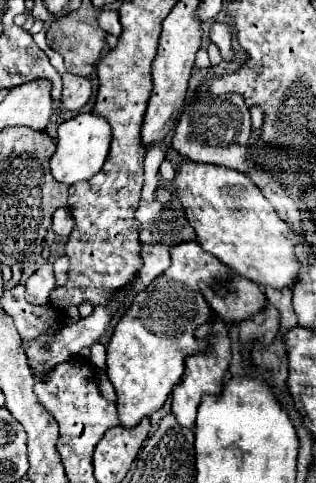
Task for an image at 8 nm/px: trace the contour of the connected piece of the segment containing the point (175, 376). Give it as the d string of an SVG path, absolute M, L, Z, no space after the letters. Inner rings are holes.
M196 241L172 247L170 253L172 265L168 271L134 297L132 307L118 321L106 347L106 373L116 389L118 415L124 427L136 427L140 419L156 413L182 379L184 359L208 351L208 341L196 337L200 325L214 321L214 313L200 291L200 281L202 277L224 275L224 267Z

